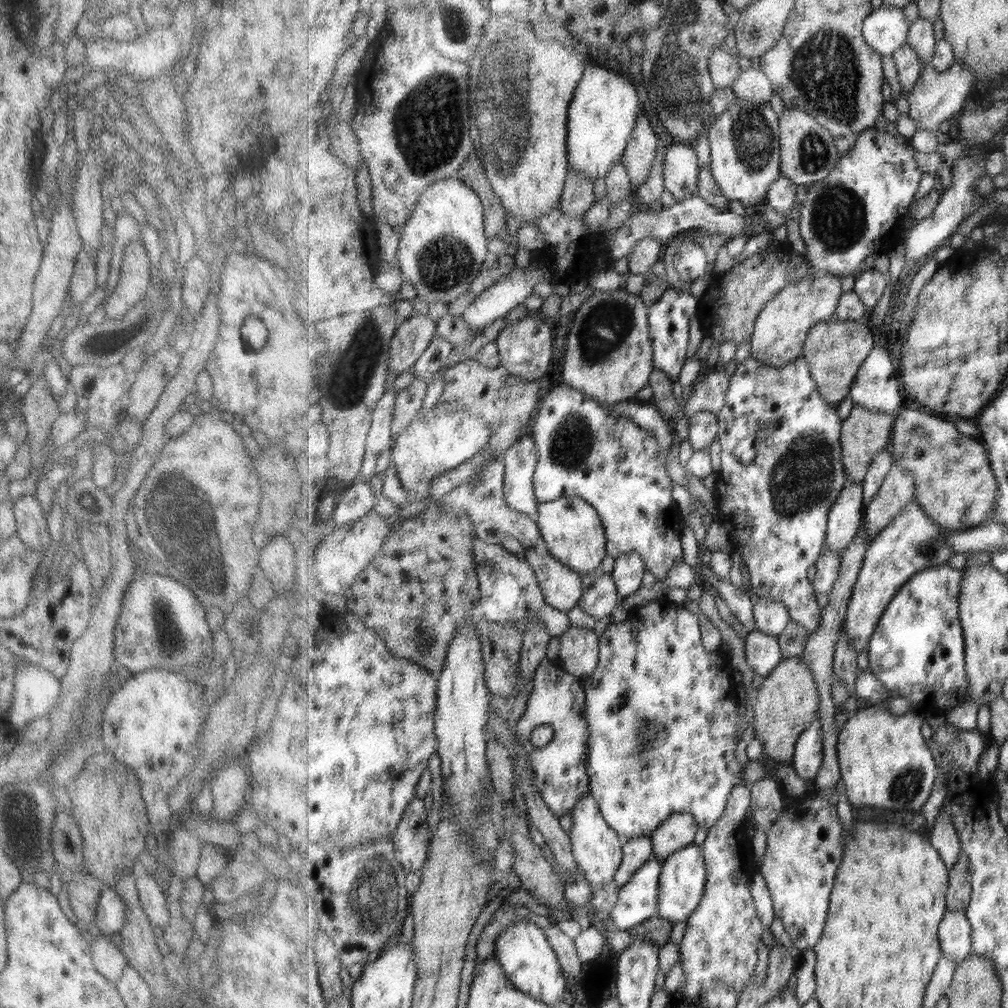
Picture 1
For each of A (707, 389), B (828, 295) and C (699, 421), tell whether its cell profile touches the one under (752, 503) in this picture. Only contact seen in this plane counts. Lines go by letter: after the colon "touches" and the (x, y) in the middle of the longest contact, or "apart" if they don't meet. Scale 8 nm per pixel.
A: touches (726, 396)
B: touches (773, 365)
C: touches (719, 424)

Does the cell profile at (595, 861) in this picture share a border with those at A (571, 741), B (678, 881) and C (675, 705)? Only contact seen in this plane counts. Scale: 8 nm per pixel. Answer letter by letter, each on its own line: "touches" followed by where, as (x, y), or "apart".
A: touches (579, 800)
B: apart
C: touches (603, 814)

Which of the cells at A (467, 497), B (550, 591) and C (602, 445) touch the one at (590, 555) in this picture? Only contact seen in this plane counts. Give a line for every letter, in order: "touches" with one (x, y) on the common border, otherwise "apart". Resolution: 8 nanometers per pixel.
A: touches (539, 528)
B: touches (564, 564)
C: touches (590, 505)

